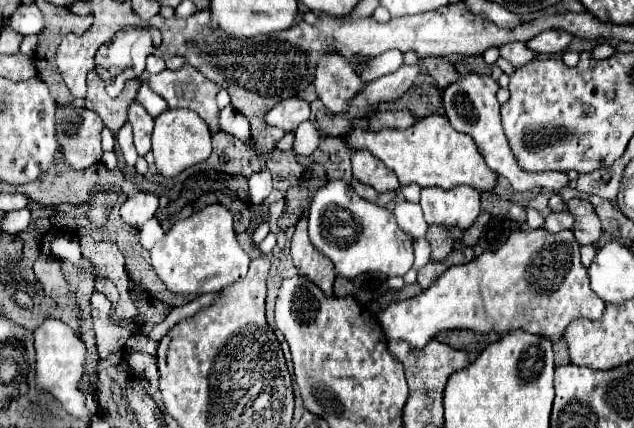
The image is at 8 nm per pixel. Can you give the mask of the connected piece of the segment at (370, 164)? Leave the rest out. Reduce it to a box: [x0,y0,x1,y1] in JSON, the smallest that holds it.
[352,150,400,192]

